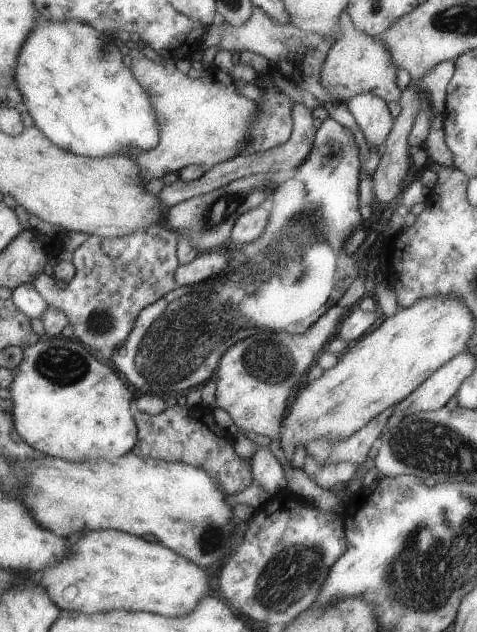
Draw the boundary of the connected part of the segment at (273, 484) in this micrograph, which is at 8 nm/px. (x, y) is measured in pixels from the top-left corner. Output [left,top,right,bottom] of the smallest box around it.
[249,447,285,497]

